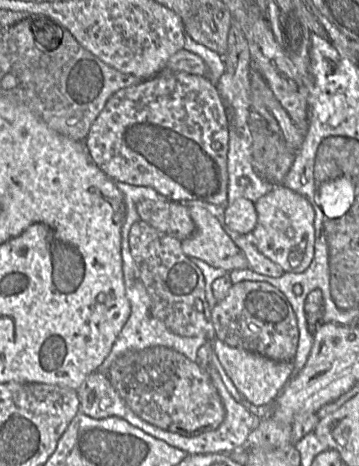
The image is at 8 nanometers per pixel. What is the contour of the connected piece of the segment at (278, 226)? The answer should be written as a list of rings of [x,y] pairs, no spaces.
[[[283,185],[275,188],[255,202],[257,224],[250,234],[256,248],[285,273],[302,273],[314,257],[315,211],[302,195]]]

